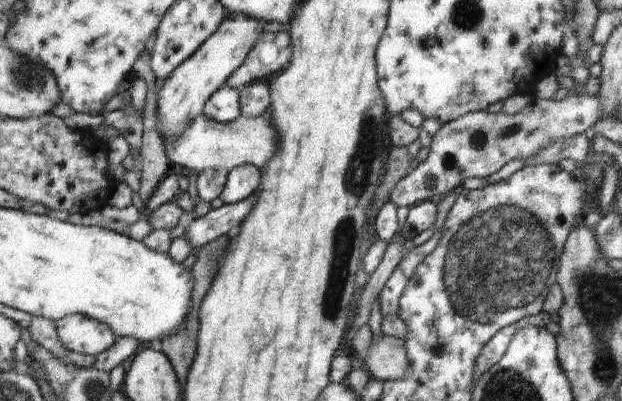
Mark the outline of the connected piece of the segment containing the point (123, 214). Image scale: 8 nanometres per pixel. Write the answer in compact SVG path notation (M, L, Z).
M130 204L124 209L117 210L112 205L86 213L72 213L66 222L81 226L98 226L115 232L123 233L123 229L142 219L140 211Z

